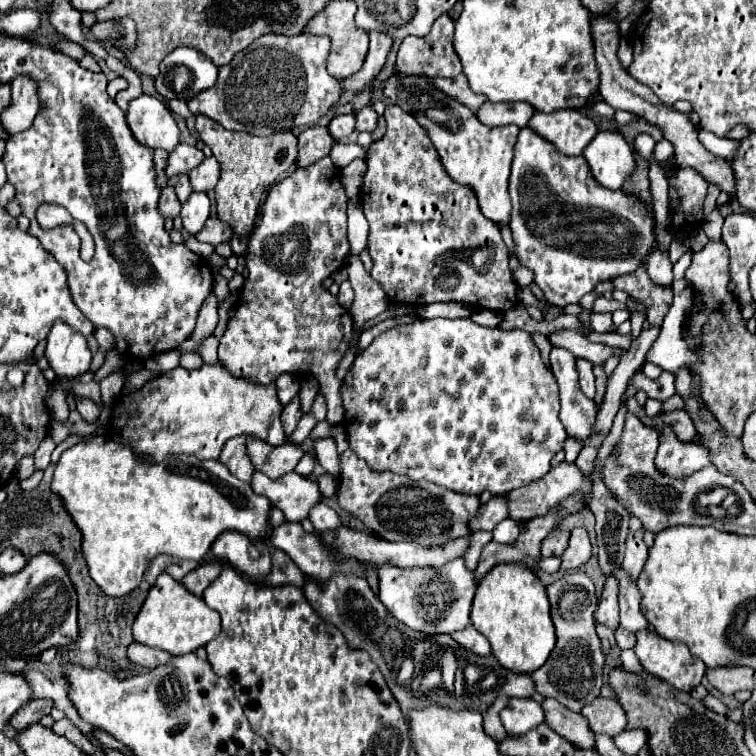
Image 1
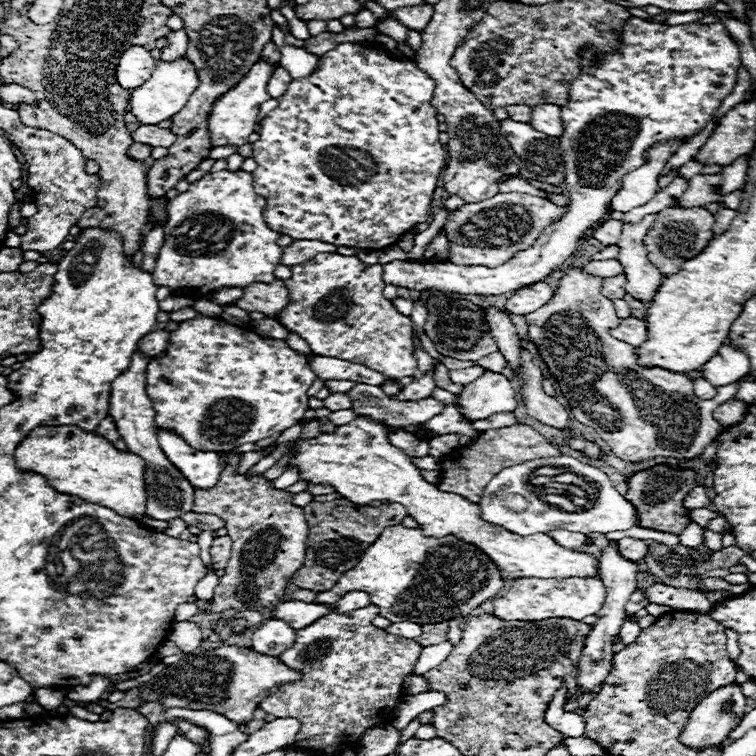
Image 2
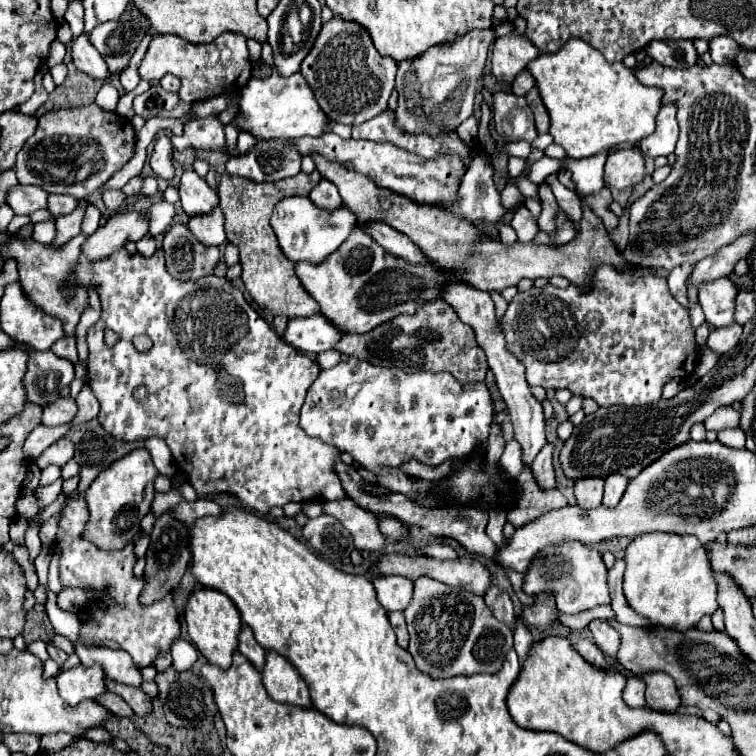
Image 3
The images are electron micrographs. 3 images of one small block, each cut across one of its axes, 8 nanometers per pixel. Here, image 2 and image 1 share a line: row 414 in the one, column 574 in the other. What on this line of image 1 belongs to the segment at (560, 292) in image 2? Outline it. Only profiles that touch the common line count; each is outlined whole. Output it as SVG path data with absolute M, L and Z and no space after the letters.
M570 572L546 588L550 598L550 616L556 628L556 646L544 666L534 670L534 690L546 698L556 698L572 712L580 712L586 704L598 698L602 688L604 654L594 626L596 592L592 580L584 572Z

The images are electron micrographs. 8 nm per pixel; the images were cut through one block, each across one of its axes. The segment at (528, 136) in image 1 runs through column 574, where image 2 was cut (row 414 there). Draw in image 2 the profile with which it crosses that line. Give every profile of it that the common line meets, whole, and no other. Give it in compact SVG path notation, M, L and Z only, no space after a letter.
M200 316L180 322L180 326L170 332L168 350L162 358L148 364L146 390L154 402L154 420L158 428L174 430L196 450L230 452L246 442L258 442L298 424L308 410L306 392L314 380L316 374L306 358L292 350L284 340L262 338L256 332L232 326L222 318Z

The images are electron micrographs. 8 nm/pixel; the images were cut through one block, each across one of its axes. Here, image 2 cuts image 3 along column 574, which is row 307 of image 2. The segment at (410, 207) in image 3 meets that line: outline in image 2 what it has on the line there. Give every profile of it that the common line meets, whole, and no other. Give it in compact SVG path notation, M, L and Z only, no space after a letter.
M282 280L270 282L254 282L244 288L244 296L234 302L234 306L246 312L262 312L266 316L274 316L276 312L288 306L288 290Z

